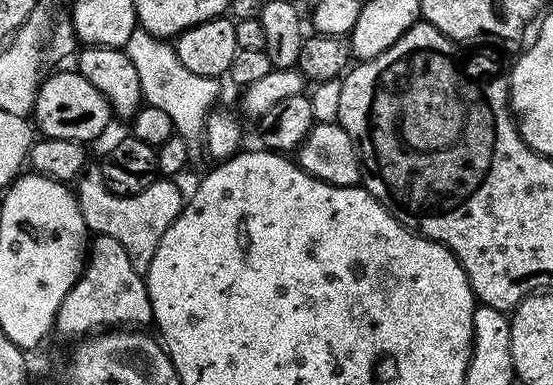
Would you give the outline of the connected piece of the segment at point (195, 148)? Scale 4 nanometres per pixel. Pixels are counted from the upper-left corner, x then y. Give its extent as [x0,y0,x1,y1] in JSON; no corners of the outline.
[124,26,222,164]

